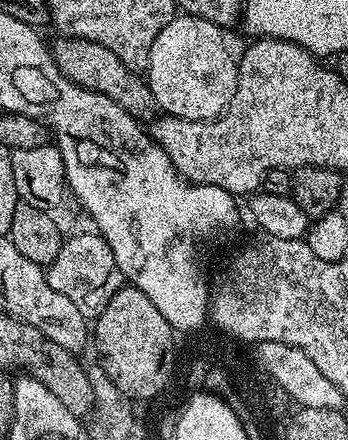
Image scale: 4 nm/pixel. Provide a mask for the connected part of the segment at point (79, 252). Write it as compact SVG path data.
M97 231L82 232L79 236L67 235L62 241L60 254L45 269L46 281L57 293L64 295L83 316L96 318L108 306L112 294L123 287L124 277L114 261L106 239Z

